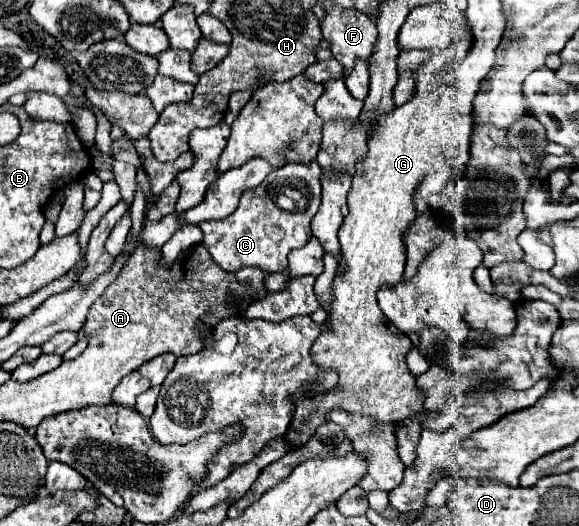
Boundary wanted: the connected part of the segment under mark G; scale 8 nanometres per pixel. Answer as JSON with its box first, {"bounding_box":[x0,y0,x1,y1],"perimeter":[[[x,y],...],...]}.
{"bounding_box":[286,59,474,449],"perimeter":[[[430,59],[422,69],[418,69],[416,75],[416,95],[412,101],[404,103],[402,107],[396,107],[394,113],[388,113],[382,117],[382,125],[378,127],[378,133],[368,139],[368,155],[366,161],[362,161],[362,173],[352,179],[352,193],[348,195],[348,207],[350,213],[344,219],[344,225],[340,229],[340,245],[342,245],[342,259],[346,265],[346,271],[342,275],[334,277],[334,301],[330,307],[330,321],[328,331],[324,331],[318,337],[318,343],[312,347],[312,357],[320,367],[336,369],[340,375],[340,383],[336,389],[314,395],[314,397],[296,397],[296,415],[292,419],[292,425],[286,433],[286,439],[292,449],[298,445],[304,445],[314,431],[326,423],[326,415],[334,407],[342,407],[348,413],[358,415],[370,415],[378,421],[402,421],[410,417],[410,413],[420,413],[424,407],[424,391],[416,385],[416,375],[412,375],[406,367],[406,355],[412,349],[412,343],[408,335],[404,335],[378,307],[376,293],[384,283],[400,283],[404,275],[404,263],[406,263],[406,247],[404,247],[404,233],[410,227],[410,223],[418,217],[414,207],[414,193],[420,181],[436,171],[440,165],[440,159],[456,157],[460,147],[466,145],[472,133],[472,111],[474,105],[462,101],[462,97],[456,97],[454,89],[454,73],[446,73],[440,69],[440,63],[436,59]]]}

